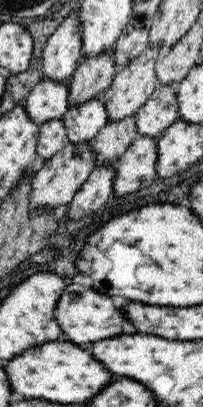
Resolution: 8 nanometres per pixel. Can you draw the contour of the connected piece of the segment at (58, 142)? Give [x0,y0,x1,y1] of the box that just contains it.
[37,119,69,164]

